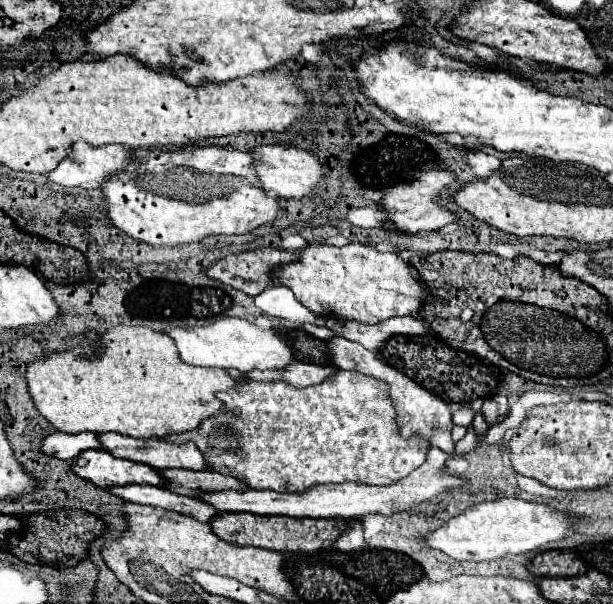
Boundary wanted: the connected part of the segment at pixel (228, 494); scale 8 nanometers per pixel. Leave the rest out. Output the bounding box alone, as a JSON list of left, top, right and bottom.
[198,448,464,518]

